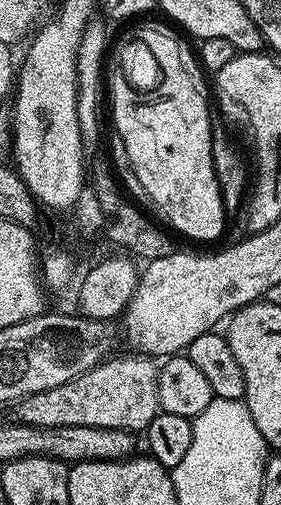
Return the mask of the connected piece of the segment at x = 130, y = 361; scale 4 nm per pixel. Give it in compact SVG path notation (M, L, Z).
M147 355L135 356L113 356L70 383L62 383L62 387L23 398L18 405L19 420L38 427L100 427L133 435L139 434L139 429L140 432L147 430L156 414L161 412L158 397L161 366Z

